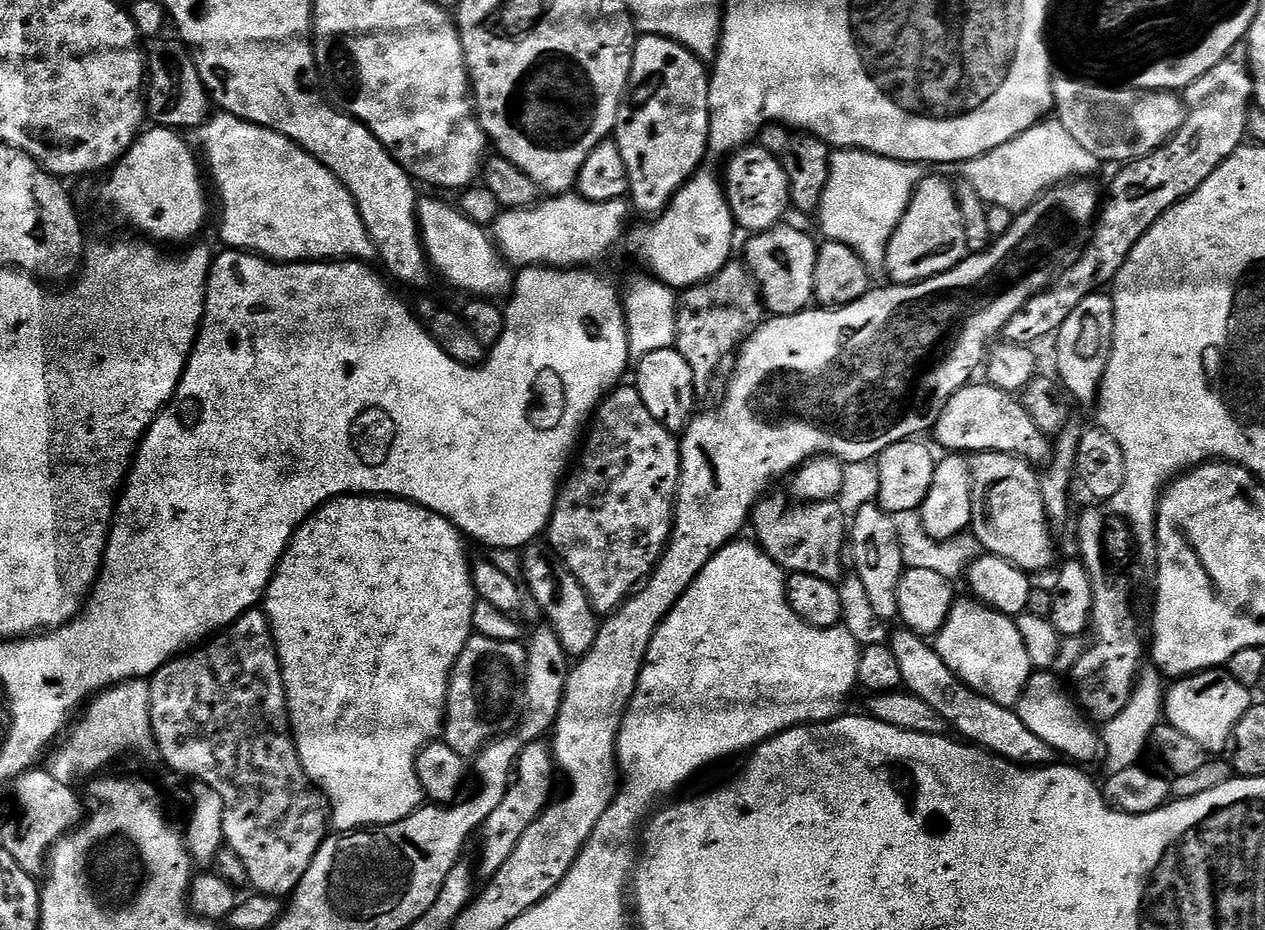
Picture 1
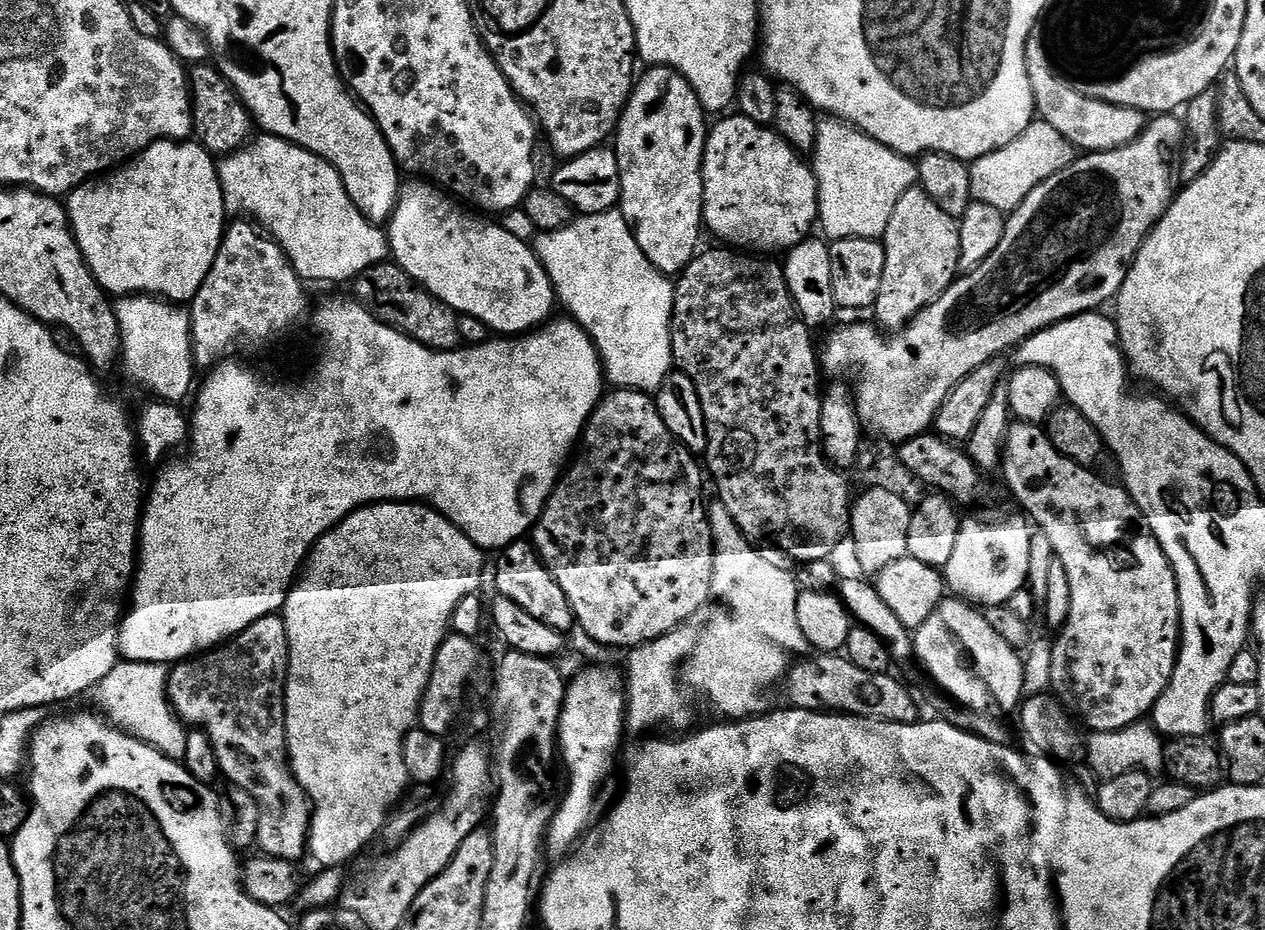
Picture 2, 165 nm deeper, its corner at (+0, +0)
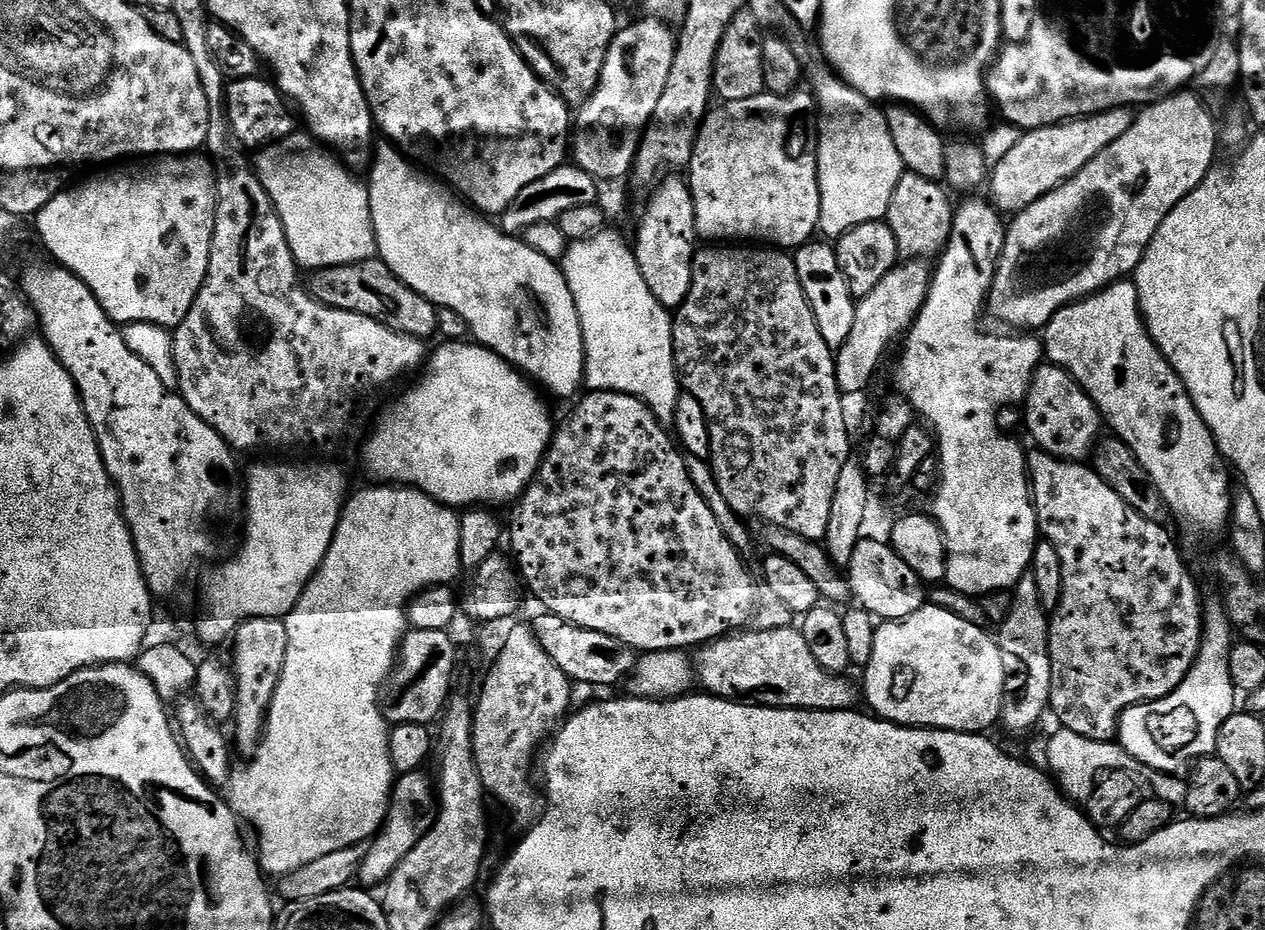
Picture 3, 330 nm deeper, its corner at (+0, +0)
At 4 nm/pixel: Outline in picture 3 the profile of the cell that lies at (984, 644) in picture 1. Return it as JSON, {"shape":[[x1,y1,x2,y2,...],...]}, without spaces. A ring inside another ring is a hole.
{"shape":[[931,602,925,603,910,618,905,620,890,620,881,623,874,634,874,654,870,658,867,668,863,669,864,688,862,684,862,696,868,699,868,704,873,713,881,720,889,720,891,724,903,724,905,728,941,728,947,732,975,732,977,734,987,733,987,728,997,727,1000,724,1000,711,1002,710,1002,698,1004,697,1004,683,1008,675,1006,666,1002,666,1002,650,1000,649,997,637,991,636,991,631,965,622,963,618,958,618,950,610,938,607]]}

